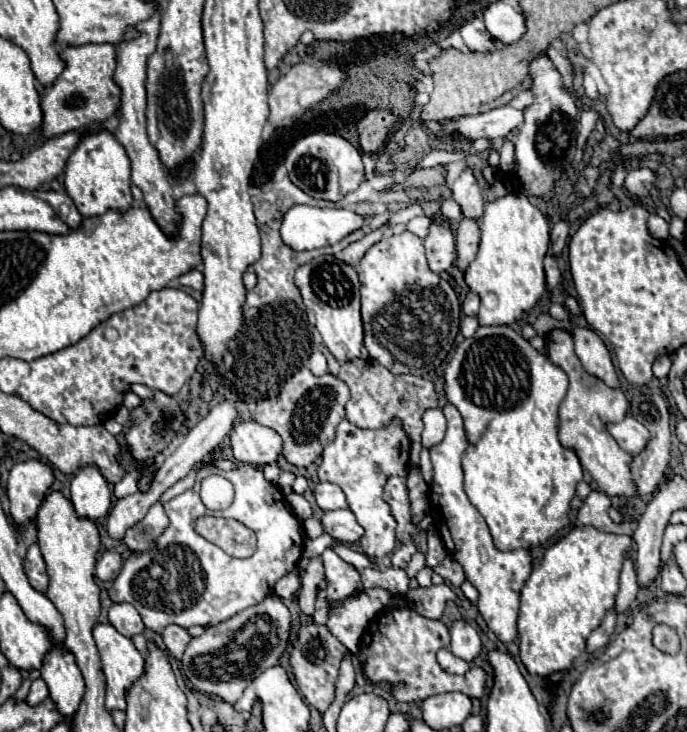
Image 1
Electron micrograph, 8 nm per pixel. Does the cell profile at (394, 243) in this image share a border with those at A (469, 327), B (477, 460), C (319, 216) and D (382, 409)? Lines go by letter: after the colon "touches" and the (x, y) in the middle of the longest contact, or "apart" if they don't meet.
A: touches (458, 325)
B: touches (450, 353)
C: apart
D: touches (394, 373)

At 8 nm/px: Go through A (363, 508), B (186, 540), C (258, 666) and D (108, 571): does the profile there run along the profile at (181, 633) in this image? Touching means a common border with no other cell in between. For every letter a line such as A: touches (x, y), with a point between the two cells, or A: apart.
A: apart
B: touches (177, 625)
C: touches (185, 648)
D: apart

